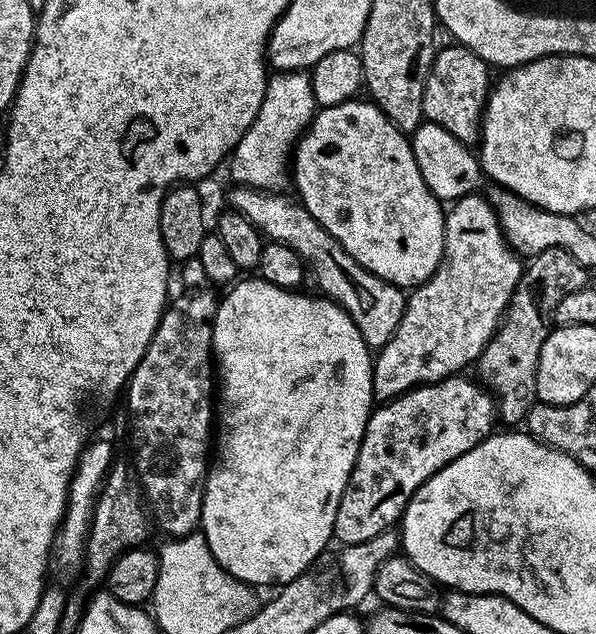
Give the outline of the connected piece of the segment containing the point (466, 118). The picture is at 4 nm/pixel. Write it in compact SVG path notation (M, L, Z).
M451 46L437 51L430 74L426 78L424 91L424 120L432 120L438 126L450 130L469 146L475 145L482 136L484 107L488 104L488 93L494 83L488 77L489 64L469 48Z

